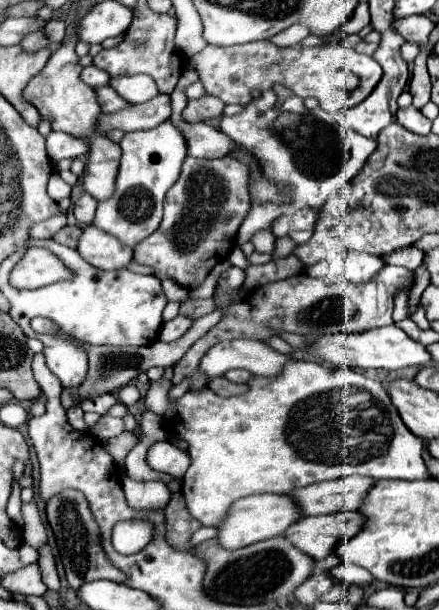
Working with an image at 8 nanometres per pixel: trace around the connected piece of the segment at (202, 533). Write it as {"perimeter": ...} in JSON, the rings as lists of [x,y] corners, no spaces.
{"perimeter":[[[203,527],[203,529],[199,529],[199,531],[195,531],[195,535],[191,537],[191,541],[189,541],[189,545],[193,545],[193,547],[197,547],[199,543],[203,543],[203,541],[207,541],[207,539],[211,539],[211,537],[215,537],[217,535],[217,529],[213,529],[213,527]]]}

